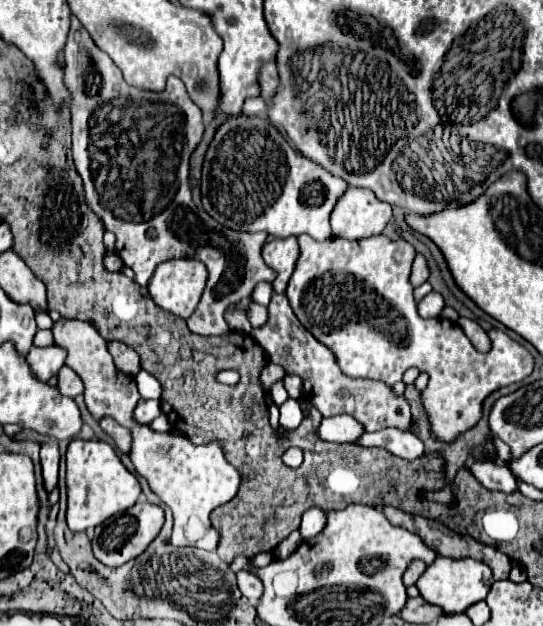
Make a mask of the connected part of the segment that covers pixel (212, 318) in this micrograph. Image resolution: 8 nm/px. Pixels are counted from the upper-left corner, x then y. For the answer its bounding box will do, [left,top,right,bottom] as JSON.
[65,17,275,337]

